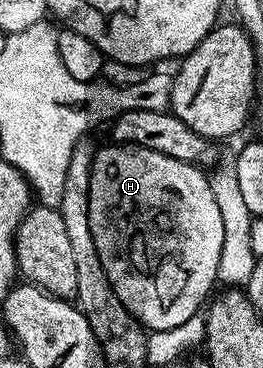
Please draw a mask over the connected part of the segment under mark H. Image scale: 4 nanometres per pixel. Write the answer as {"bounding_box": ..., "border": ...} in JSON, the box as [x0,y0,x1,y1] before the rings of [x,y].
{"bounding_box":[90,146,224,331],"border":[[[137,146],[109,147],[99,147],[95,151],[90,171],[92,238],[120,302],[124,302],[139,324],[147,329],[170,331],[198,314],[216,288],[224,225],[213,198],[210,177],[199,165],[177,160],[156,150]]]}

